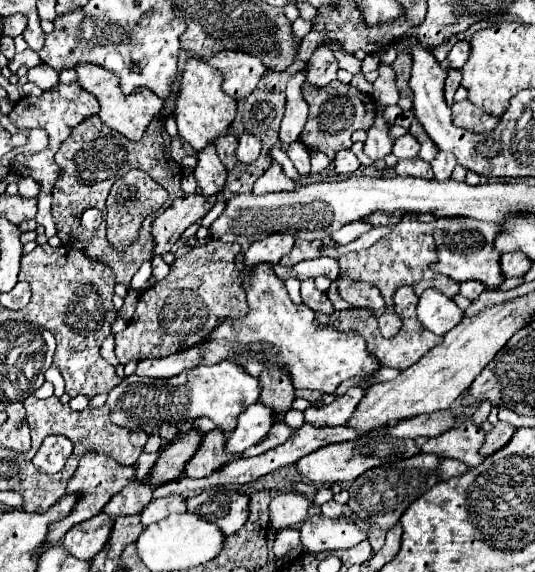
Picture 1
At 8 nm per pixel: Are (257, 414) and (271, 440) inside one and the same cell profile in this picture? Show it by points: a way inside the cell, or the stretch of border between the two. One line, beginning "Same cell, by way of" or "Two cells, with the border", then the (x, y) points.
Two cells, with the border (242, 453), (247, 448), (250, 448), (251, 446), (258, 444), (269, 433), (269, 430), (273, 427), (274, 423)

